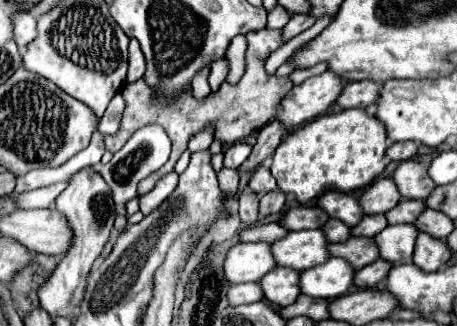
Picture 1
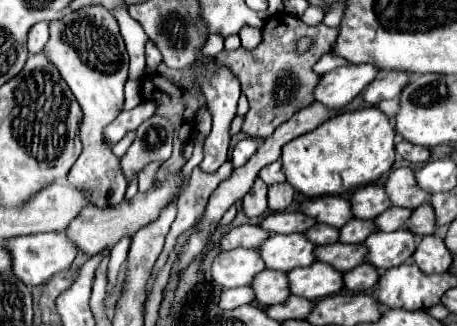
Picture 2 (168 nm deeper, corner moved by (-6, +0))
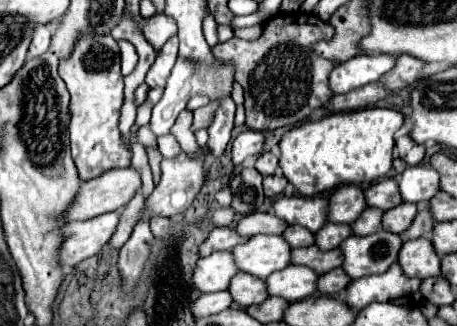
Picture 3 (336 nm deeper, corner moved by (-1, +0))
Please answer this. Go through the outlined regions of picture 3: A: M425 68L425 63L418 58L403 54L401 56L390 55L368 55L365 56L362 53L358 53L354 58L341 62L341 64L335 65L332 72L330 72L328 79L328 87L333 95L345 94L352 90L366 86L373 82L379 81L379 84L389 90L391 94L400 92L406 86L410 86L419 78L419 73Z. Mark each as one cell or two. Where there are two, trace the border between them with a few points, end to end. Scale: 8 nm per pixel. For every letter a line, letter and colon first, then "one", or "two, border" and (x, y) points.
A: two, border (397, 56), (394, 65), (379, 80)

